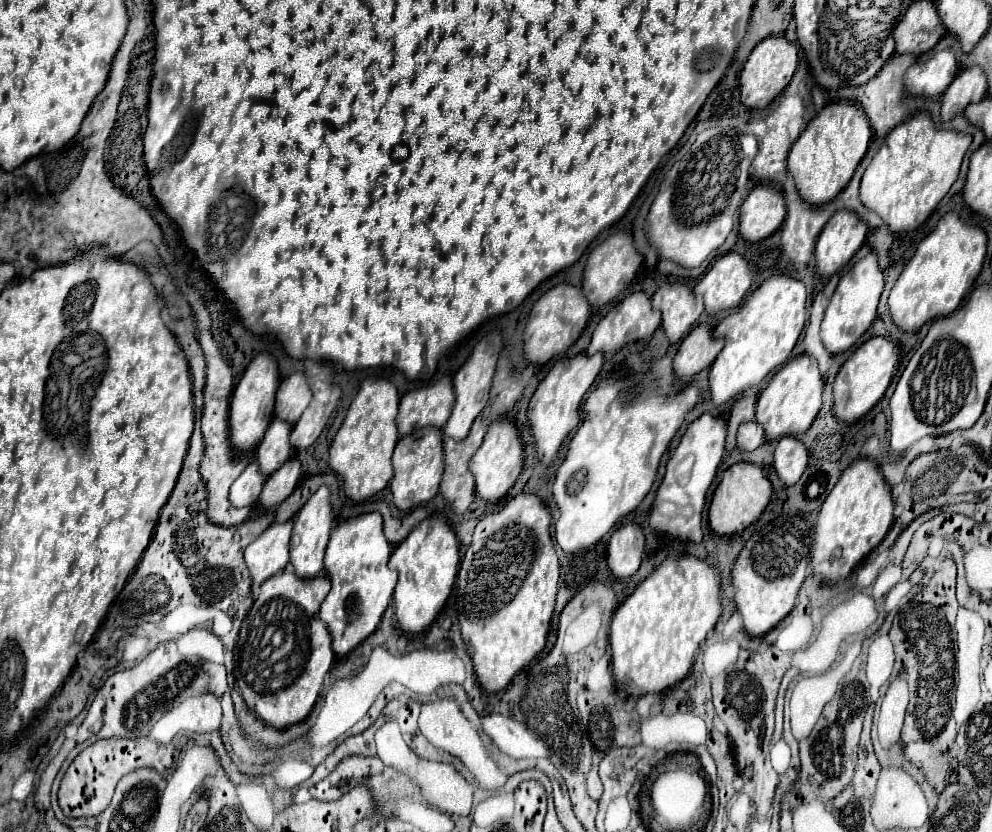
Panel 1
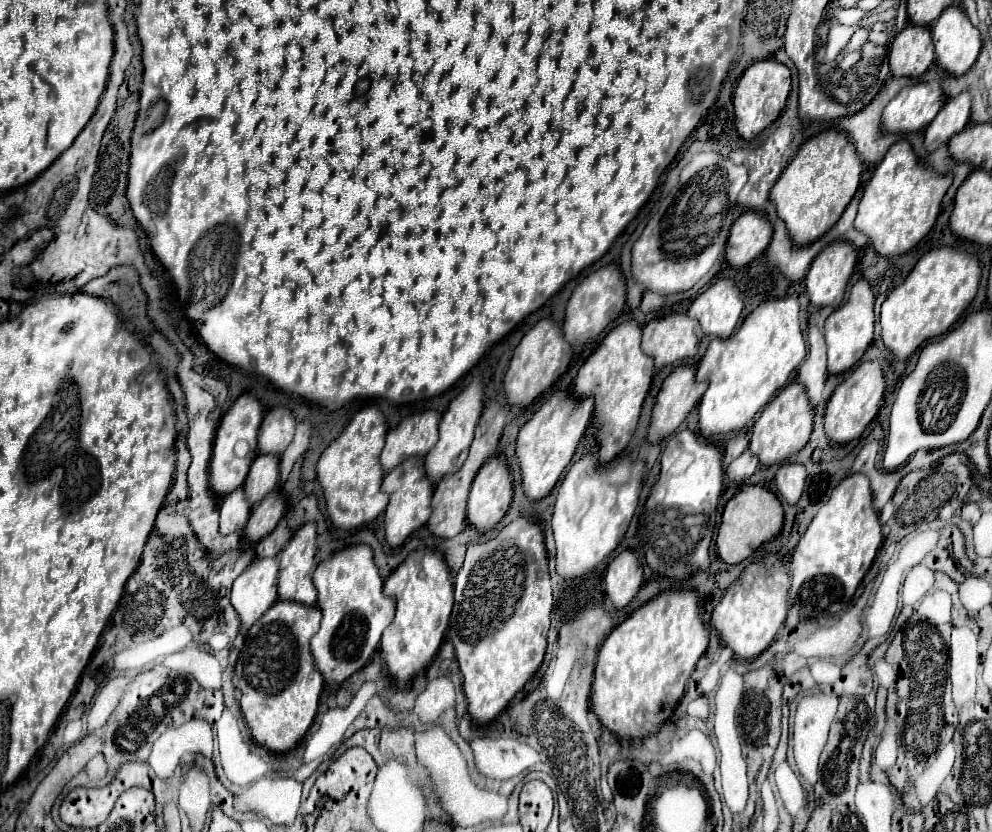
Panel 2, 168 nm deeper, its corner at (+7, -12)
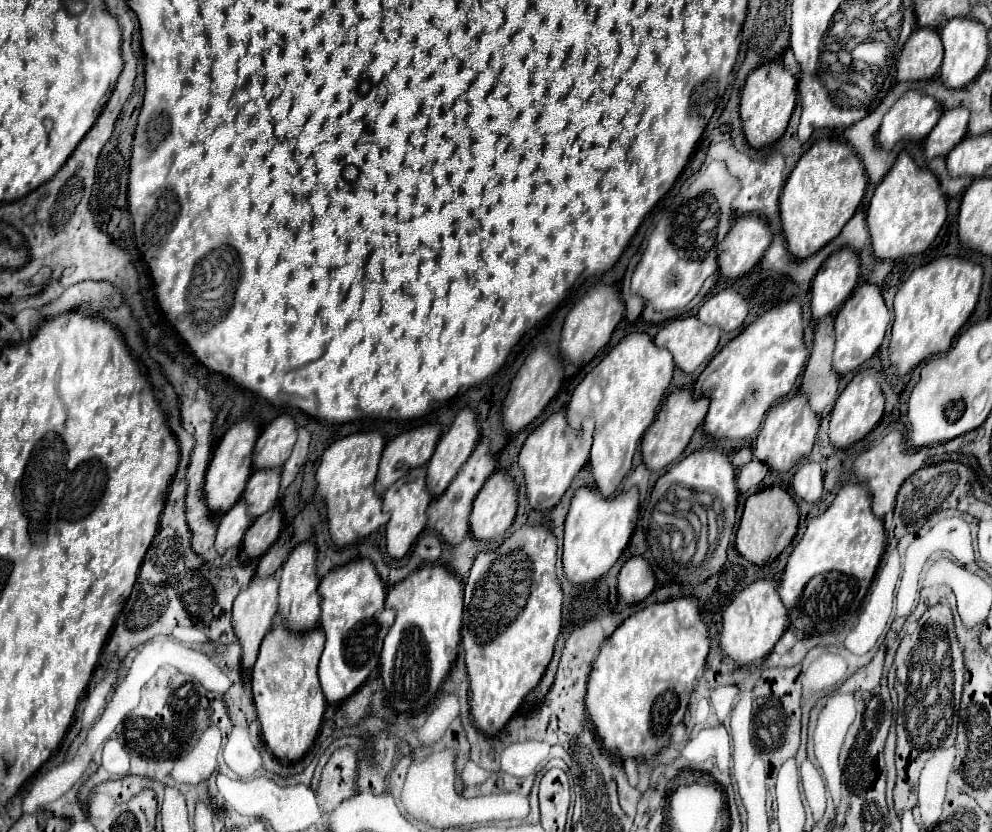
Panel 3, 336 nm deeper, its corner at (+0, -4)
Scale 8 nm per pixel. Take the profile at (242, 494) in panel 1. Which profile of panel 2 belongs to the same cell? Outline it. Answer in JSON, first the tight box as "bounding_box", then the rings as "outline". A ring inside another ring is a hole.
{"bounding_box":[220,487,252,533],"outline":[[[238,487],[226,495],[220,503],[220,533],[240,533],[246,527],[252,505],[244,497],[244,489]]]}

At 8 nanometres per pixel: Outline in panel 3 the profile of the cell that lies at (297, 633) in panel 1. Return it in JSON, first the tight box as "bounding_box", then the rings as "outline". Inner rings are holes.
{"bounding_box":[251,623,327,763],"outline":[[[277,623],[263,639],[251,685],[263,739],[269,751],[281,761],[295,763],[313,745],[327,707],[317,677],[325,635],[321,629],[313,629],[307,635],[295,635],[283,627],[285,625]]]}

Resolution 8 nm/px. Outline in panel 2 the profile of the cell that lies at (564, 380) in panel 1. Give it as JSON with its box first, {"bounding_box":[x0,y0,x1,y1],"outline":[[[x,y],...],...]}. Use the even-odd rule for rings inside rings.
{"bounding_box":[516,391,594,501],"outline":[[[554,391],[550,399],[542,403],[540,409],[522,425],[516,441],[516,453],[522,469],[524,493],[528,499],[538,501],[552,491],[562,471],[570,463],[584,429],[590,423],[592,409],[594,409],[592,397],[576,397],[574,393]]]}

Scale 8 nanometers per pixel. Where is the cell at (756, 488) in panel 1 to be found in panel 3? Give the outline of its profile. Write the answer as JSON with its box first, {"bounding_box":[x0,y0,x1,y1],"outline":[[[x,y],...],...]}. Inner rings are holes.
{"bounding_box":[737,487,799,565],"outline":[[[767,487],[749,495],[745,503],[745,511],[741,517],[741,525],[737,529],[737,551],[755,565],[765,565],[767,561],[777,559],[783,549],[793,541],[797,535],[799,525],[799,509],[793,497],[781,487]]]}

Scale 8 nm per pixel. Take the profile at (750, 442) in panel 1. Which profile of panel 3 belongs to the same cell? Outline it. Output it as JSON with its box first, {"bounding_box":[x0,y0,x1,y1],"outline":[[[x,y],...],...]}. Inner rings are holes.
{"bounding_box":[737,459,769,493],"outline":[[[753,459],[749,465],[745,465],[743,469],[739,469],[739,473],[737,473],[739,491],[747,493],[747,491],[757,489],[761,485],[761,481],[765,479],[767,473],[769,473],[769,465],[763,465],[757,459]]]}

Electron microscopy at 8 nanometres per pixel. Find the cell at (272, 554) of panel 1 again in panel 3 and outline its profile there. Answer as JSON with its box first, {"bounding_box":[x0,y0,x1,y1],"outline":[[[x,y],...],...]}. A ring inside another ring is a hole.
{"bounding_box":[231,575,279,671],"outline":[[[271,575],[271,577],[253,577],[249,587],[245,591],[239,593],[239,597],[233,603],[233,617],[231,617],[231,625],[233,631],[241,643],[243,655],[241,655],[241,665],[245,671],[251,671],[259,653],[259,645],[263,641],[263,637],[271,631],[273,627],[273,617],[277,613],[277,587],[279,587],[279,575]]]}

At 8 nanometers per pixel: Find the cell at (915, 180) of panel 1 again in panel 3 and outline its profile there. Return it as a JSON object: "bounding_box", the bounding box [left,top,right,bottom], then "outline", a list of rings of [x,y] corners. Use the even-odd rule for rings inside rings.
{"bounding_box":[867,151,947,259],"outline":[[[903,151],[887,177],[877,185],[867,209],[867,227],[871,233],[871,247],[879,259],[899,259],[905,255],[923,253],[941,231],[947,219],[947,201],[937,177],[919,169]]]}

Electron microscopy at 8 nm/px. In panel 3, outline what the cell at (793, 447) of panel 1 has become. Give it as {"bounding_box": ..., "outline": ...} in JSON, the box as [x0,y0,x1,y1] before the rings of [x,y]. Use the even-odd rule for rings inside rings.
{"bounding_box":[793,461,823,503],"outline":[[[801,461],[797,465],[795,477],[793,477],[793,491],[799,499],[807,503],[815,503],[823,493],[823,471],[819,463],[813,461]]]}

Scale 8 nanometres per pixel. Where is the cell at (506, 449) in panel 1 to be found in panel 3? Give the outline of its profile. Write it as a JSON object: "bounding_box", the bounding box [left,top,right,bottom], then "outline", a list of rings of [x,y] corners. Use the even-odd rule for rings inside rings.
{"bounding_box":[469,471,517,541],"outline":[[[495,471],[473,501],[469,515],[471,535],[481,541],[497,541],[511,527],[517,513],[517,487],[505,471]]]}

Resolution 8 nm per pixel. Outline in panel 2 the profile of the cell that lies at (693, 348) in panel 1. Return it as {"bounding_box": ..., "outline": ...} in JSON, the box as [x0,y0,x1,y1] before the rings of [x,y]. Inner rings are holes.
{"bounding_box":[648,365,708,443],"outline":[[[694,365],[674,367],[674,371],[664,379],[662,389],[656,397],[648,429],[648,441],[656,443],[658,439],[676,431],[678,425],[690,413],[692,405],[700,401],[706,387],[708,387],[706,383],[696,381]]]}

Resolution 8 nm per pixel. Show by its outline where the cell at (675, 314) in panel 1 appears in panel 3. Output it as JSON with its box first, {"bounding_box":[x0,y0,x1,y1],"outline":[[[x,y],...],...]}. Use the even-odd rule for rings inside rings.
{"bounding_box":[655,317,721,373],"outline":[[[697,317],[667,321],[655,337],[655,345],[669,349],[675,357],[675,365],[685,373],[693,373],[703,361],[707,361],[717,349],[721,329],[717,325],[705,325]]]}

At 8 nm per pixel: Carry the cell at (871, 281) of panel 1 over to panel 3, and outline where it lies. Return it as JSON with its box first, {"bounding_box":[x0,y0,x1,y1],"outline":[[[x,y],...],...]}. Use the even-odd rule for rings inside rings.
{"bounding_box":[833,283,889,375],"outline":[[[865,283],[853,291],[853,295],[843,303],[835,317],[835,353],[833,353],[833,369],[837,375],[845,375],[849,371],[855,371],[859,365],[863,365],[867,359],[875,355],[879,349],[885,331],[889,325],[889,311],[885,307],[885,301],[881,297],[881,291],[877,285]]]}

